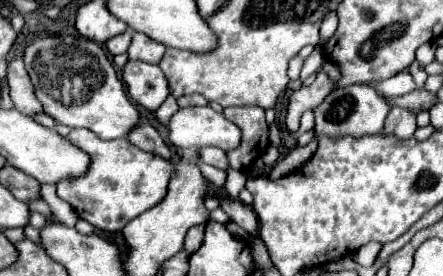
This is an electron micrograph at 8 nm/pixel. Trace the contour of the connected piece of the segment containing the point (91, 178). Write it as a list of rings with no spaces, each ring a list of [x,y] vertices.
[[[86,128],[72,130],[68,140],[72,140],[78,148],[84,148],[84,152],[92,156],[92,164],[88,172],[76,180],[76,184],[58,184],[58,196],[94,228],[106,232],[122,230],[132,218],[146,212],[166,196],[174,164],[164,158],[144,152],[128,140],[102,140]]]

